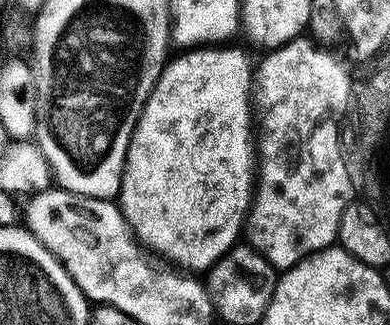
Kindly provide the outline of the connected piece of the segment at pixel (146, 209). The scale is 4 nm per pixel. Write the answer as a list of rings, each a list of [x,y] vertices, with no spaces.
[[[191,48],[180,58],[172,57],[164,65],[157,84],[152,88],[147,102],[143,106],[143,115],[135,125],[133,136],[129,140],[127,159],[123,165],[123,182],[119,186],[117,195],[118,205],[121,207],[123,217],[131,227],[132,235],[137,239],[140,247],[160,254],[172,267],[183,272],[206,272],[212,264],[226,250],[240,241],[241,231],[245,226],[248,210],[251,209],[253,197],[253,134],[251,138],[251,122],[253,126],[253,62],[246,58],[239,50],[223,50],[227,48]]]

